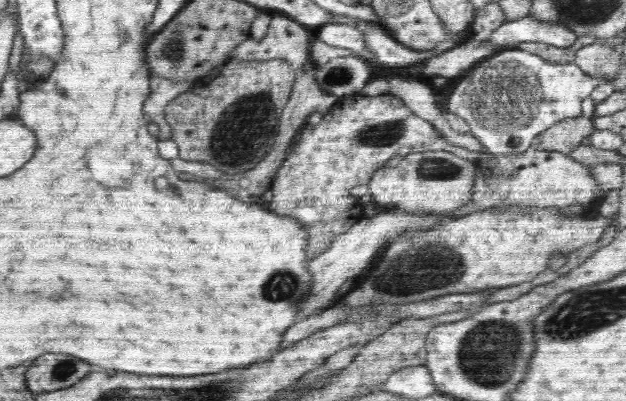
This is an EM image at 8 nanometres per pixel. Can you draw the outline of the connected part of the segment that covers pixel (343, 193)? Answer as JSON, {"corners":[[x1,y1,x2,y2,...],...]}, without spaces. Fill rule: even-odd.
{"corners":[[385,93,373,97,365,96,349,96,346,98,340,98,336,101,333,107,328,111,327,114,323,115,321,123,318,123,316,126,306,125,300,130,300,133,295,137,295,142,293,143,292,149,289,151,289,154,286,156,286,159,283,161,282,165,277,169,276,175,274,176,273,182,271,183,272,190,272,201,268,203,270,209,278,215,284,215,284,217,293,217,296,221,299,221,300,225,303,225,303,228,307,233,307,248,306,248,306,257,308,261,313,260,315,257,318,257,323,251,326,251,326,248,331,245,332,241,335,240,336,236,339,236,342,233,346,233,348,229,352,227,358,220,365,217,363,213,364,202,365,200,351,195,351,189,360,184,368,184,372,179,372,176,378,169,382,169,385,166,388,160,391,160,394,156,407,156,410,153,422,153,425,150,432,151,447,151,462,157,470,161,478,161,482,153,474,152,470,149,462,148,458,145,452,145,448,143,432,126,432,123,425,121,423,118,418,117,399,97,396,97,390,93]]}

